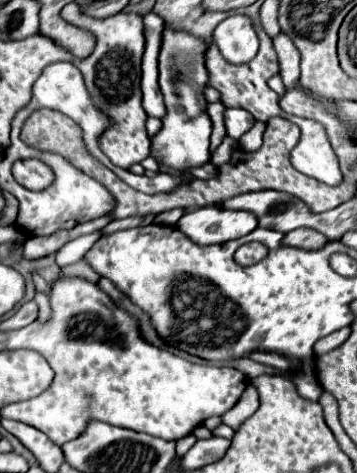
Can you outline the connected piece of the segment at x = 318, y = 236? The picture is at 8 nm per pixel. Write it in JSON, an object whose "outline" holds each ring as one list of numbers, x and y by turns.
{"outline":[[297,228,294,232,288,232,284,236,284,244,290,244,292,248,302,248,302,250,318,250,327,241,323,234,308,228]]}

